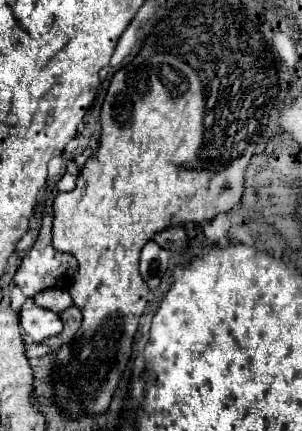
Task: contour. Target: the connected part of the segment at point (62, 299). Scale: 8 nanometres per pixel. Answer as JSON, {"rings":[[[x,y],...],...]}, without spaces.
{"rings":[[[48,288],[38,292],[34,296],[34,302],[48,310],[66,310],[68,306],[72,306],[72,298],[68,290],[58,290],[58,288]]]}

